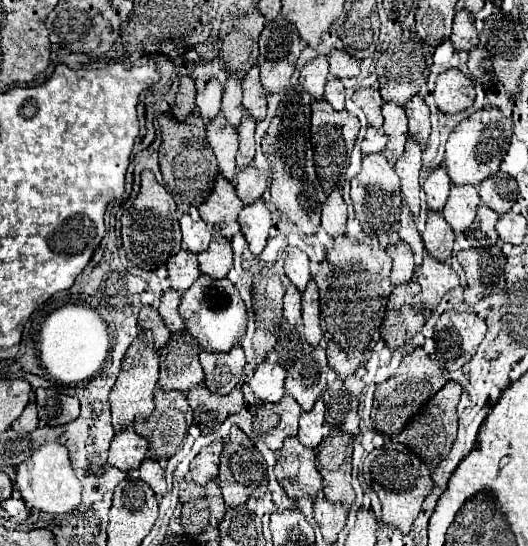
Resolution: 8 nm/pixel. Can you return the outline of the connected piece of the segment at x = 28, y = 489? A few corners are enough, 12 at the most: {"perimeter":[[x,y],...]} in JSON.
{"perimeter":[[46,442],[16,468],[24,502],[48,514],[80,504],[68,448]]}

